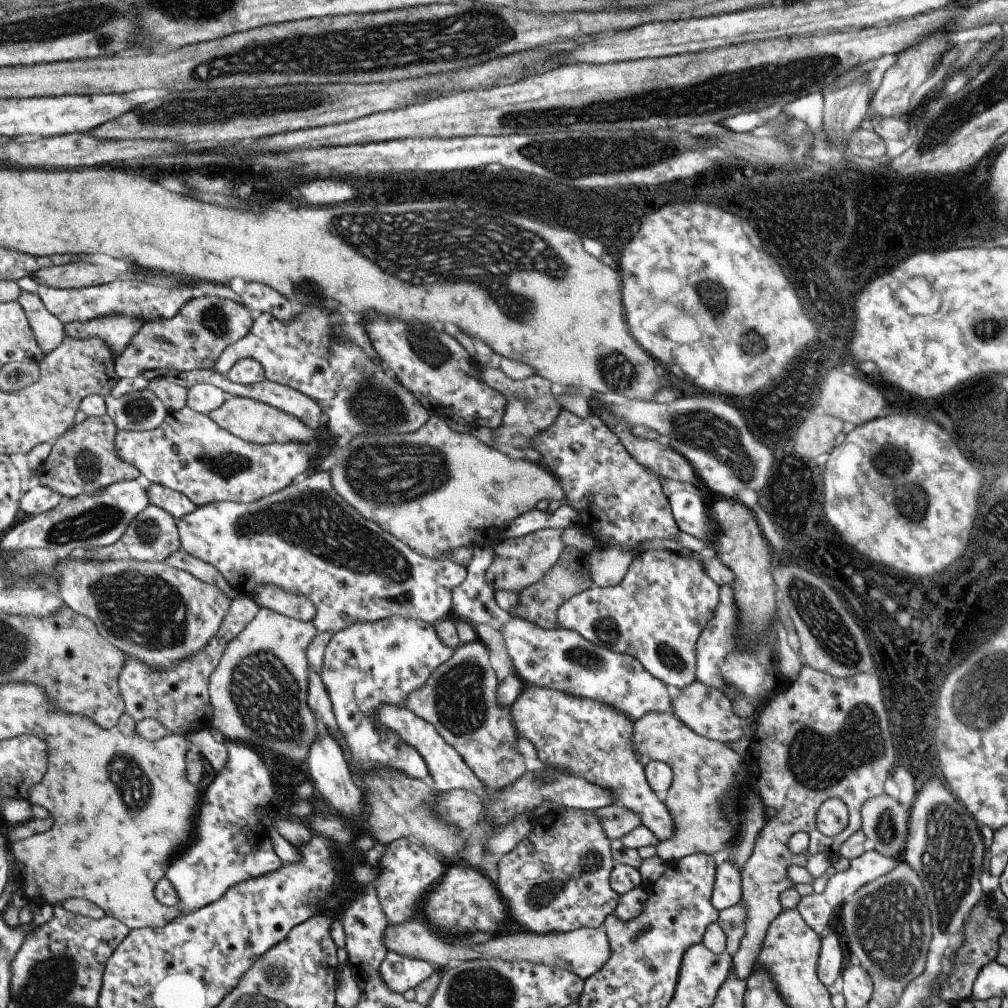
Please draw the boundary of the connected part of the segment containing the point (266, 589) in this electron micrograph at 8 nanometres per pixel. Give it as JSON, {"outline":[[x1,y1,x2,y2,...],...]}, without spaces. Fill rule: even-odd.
{"outline":[[261,585,253,594,249,598,257,601,261,608,271,609,298,621,311,621,316,611,314,603,306,596,282,591,275,585]]}

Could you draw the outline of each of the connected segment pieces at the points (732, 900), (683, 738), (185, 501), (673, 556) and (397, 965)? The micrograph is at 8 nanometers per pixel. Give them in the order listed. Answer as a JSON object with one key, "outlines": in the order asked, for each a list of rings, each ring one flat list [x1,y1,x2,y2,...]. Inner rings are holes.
{"outlines":[[[731,860,715,866,710,903,719,912,733,906,740,899,740,872]],[[669,711,647,713,632,724,630,734,632,751,637,758,647,756,651,761,664,762,672,772,670,788,663,804,672,818,672,837,658,841,653,847,656,855,667,864,692,855,715,854,729,844,736,843,735,830,730,819,720,812,720,802,734,786,746,778,745,759,727,748,722,742,696,735]],[[148,483,148,485,150,504,166,510,176,519,190,515,198,509,198,506,182,492,159,483]],[[667,549,641,550,641,552,633,557,633,560,627,567,624,577,619,584,603,588,591,586,587,590,584,590,563,602,563,604,557,609,556,626,557,628,575,631,579,636,582,636,586,641,592,642,593,644,603,645,609,647,611,650,628,654,629,656,636,658,636,660,640,662,640,665,643,666,651,676,660,680,664,685,670,684,671,686,675,686,675,688,682,689,682,686,692,683,695,679,696,642,701,629,710,621,713,612,715,612,715,608,717,608,718,594,719,586,707,577,699,560,696,558,693,558,692,556,688,557,687,555,681,556,674,551,668,551]],[[386,951,385,958,378,968,379,978,387,985,387,988,399,994,414,989,432,972,433,967,428,962,403,957,394,951]]]}

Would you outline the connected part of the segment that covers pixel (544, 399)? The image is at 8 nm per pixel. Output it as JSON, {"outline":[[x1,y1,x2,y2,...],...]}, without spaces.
{"outline":[[482,367,480,379,489,388,500,392,507,400,501,424,496,429,491,429,491,440,495,442,495,448,505,451,507,455,519,456,523,448,532,448,532,439,555,422,561,407,556,397,549,389,550,382,535,374,523,380,513,380,505,376,501,369]]}

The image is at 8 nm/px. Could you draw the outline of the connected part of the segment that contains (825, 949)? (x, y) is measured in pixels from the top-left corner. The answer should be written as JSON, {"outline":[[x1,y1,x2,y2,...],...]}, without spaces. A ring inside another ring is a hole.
{"outline":[[831,930,825,937,820,939,820,949,816,962,817,978,827,987,831,984,838,985,843,970,843,956,839,940]]}

